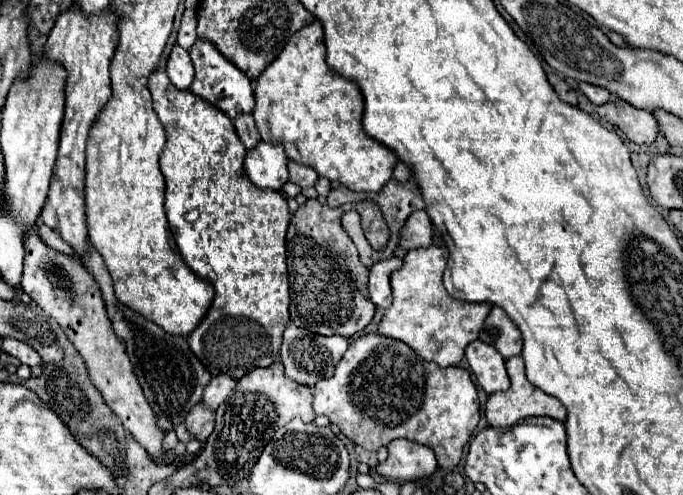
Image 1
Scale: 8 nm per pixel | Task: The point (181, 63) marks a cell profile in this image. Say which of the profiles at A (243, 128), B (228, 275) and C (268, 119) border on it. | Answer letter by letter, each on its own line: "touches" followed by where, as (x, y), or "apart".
A: apart
B: touches (173, 84)
C: apart

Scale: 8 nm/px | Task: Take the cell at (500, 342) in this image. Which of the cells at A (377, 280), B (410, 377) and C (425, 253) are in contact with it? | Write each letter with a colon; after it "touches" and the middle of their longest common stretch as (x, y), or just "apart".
A: apart
B: apart
C: touches (484, 321)

